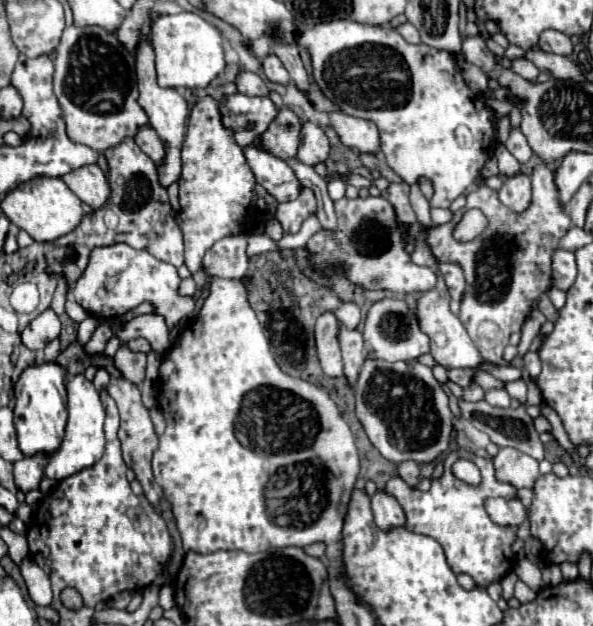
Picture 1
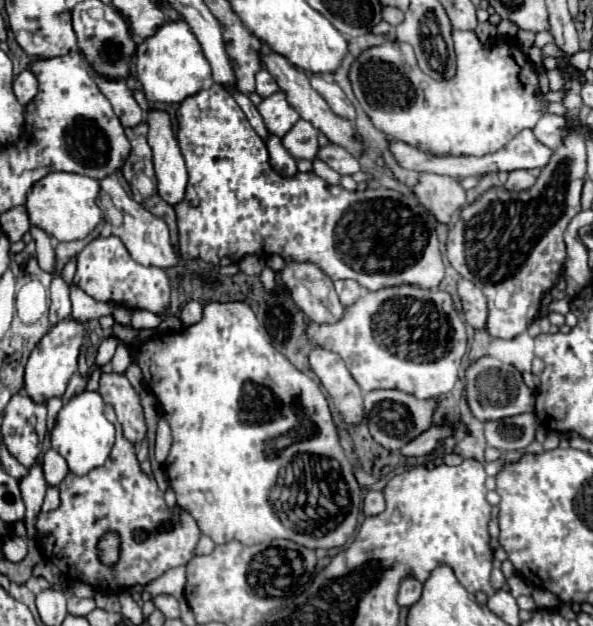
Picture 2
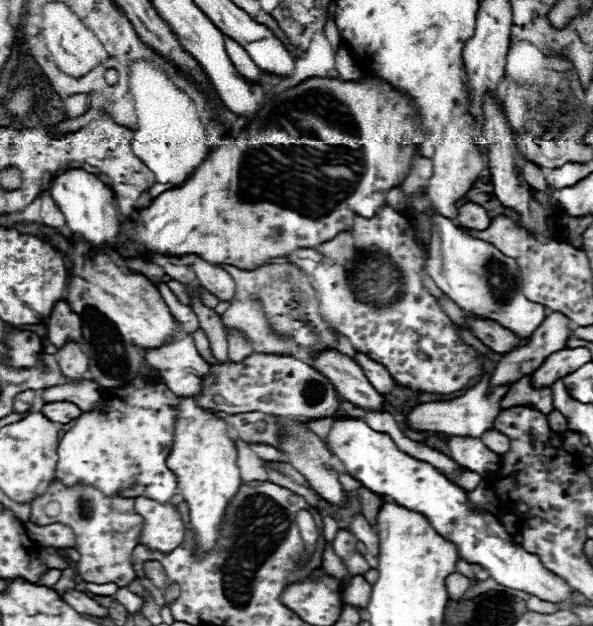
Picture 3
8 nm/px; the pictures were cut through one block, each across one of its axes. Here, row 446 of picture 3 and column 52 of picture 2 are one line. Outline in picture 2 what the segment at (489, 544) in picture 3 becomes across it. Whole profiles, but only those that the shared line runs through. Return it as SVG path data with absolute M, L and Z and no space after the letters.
M72 318L62 320L50 332L38 342L38 348L30 354L26 362L26 374L24 374L24 390L34 402L48 402L48 398L60 398L66 390L66 384L70 376L78 370L78 352L80 344L84 342L84 326Z

